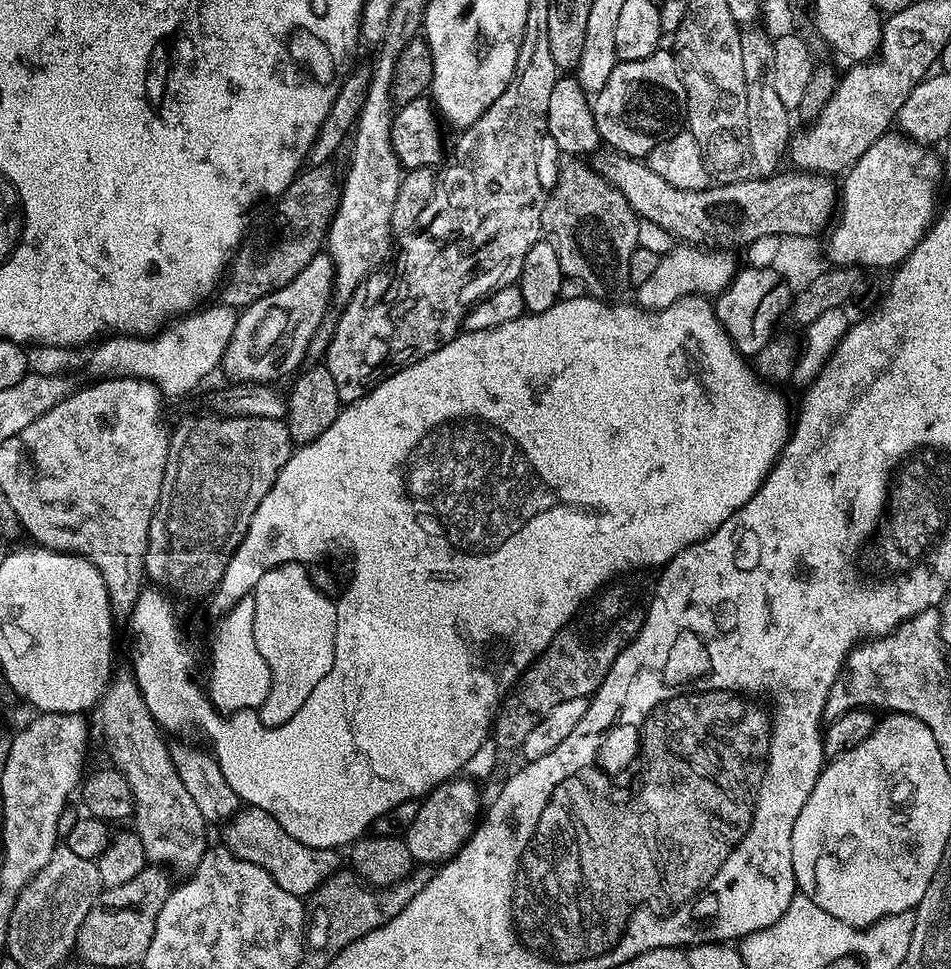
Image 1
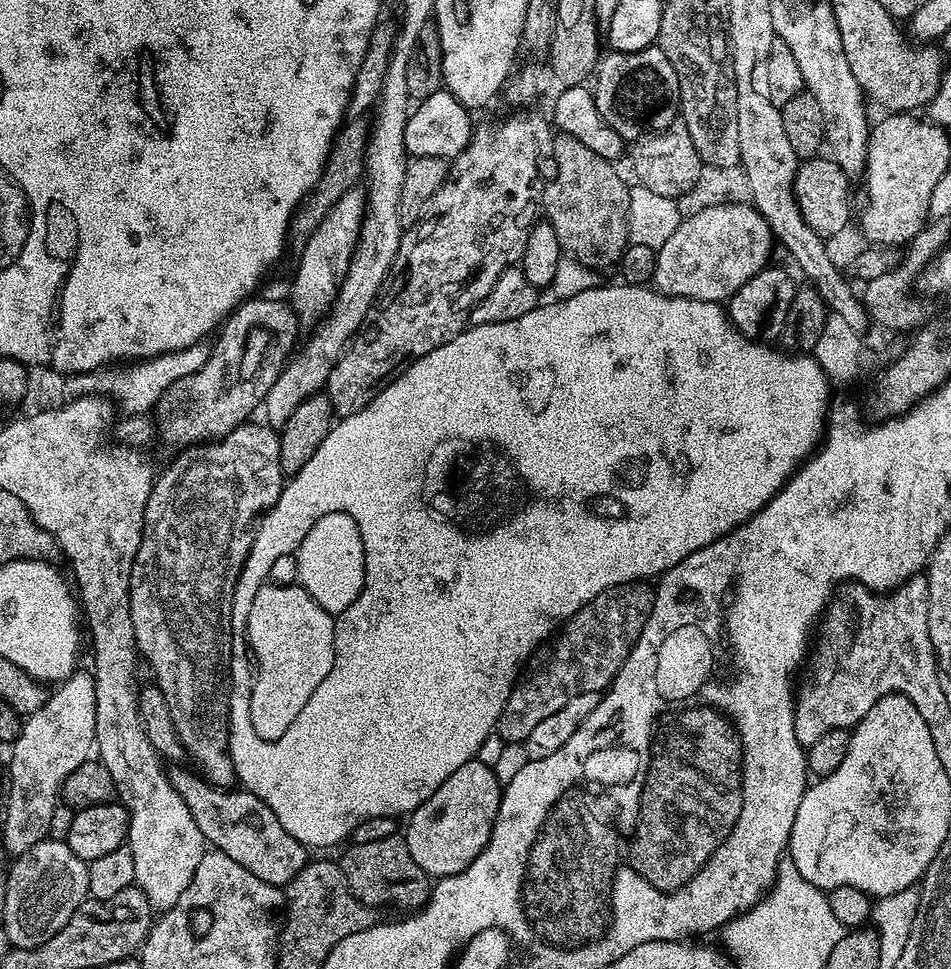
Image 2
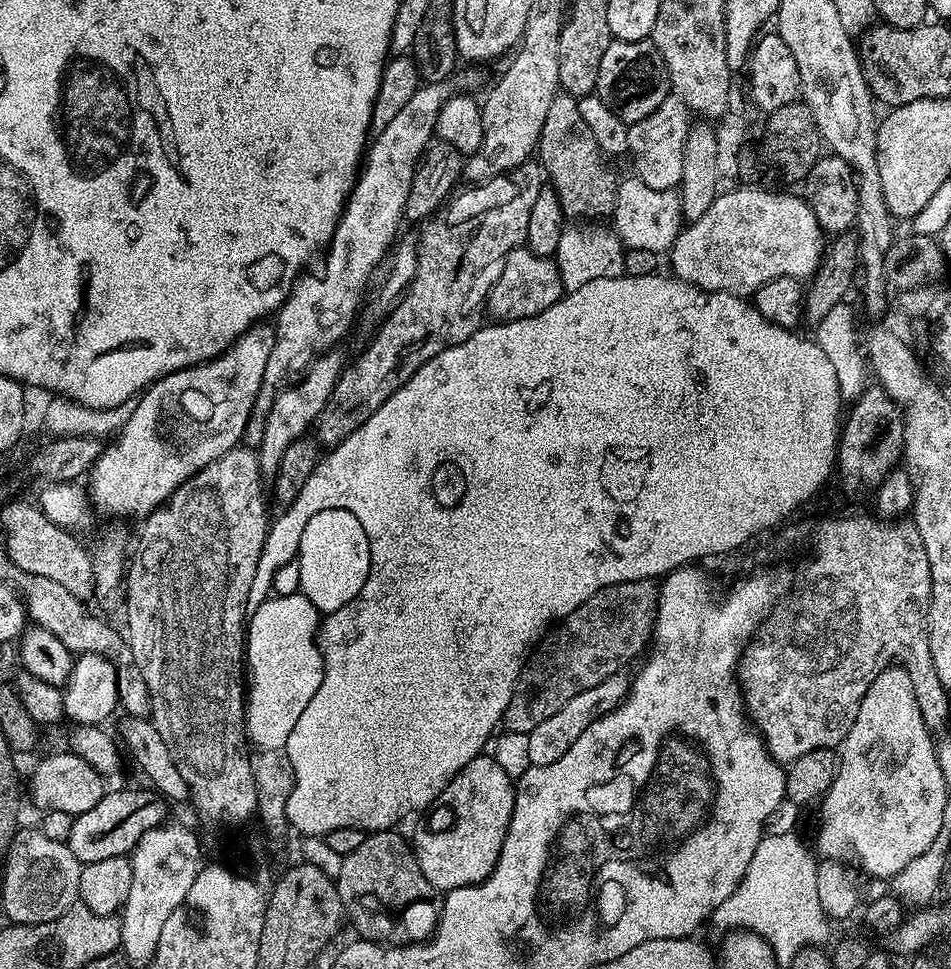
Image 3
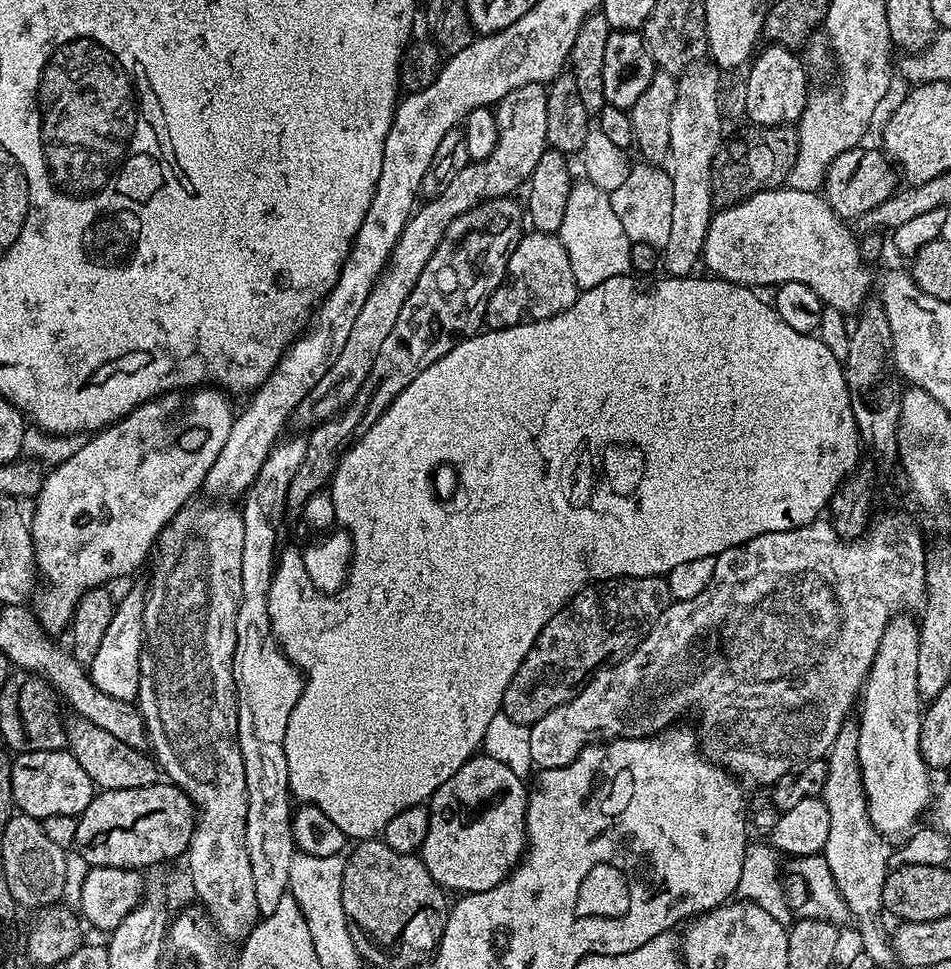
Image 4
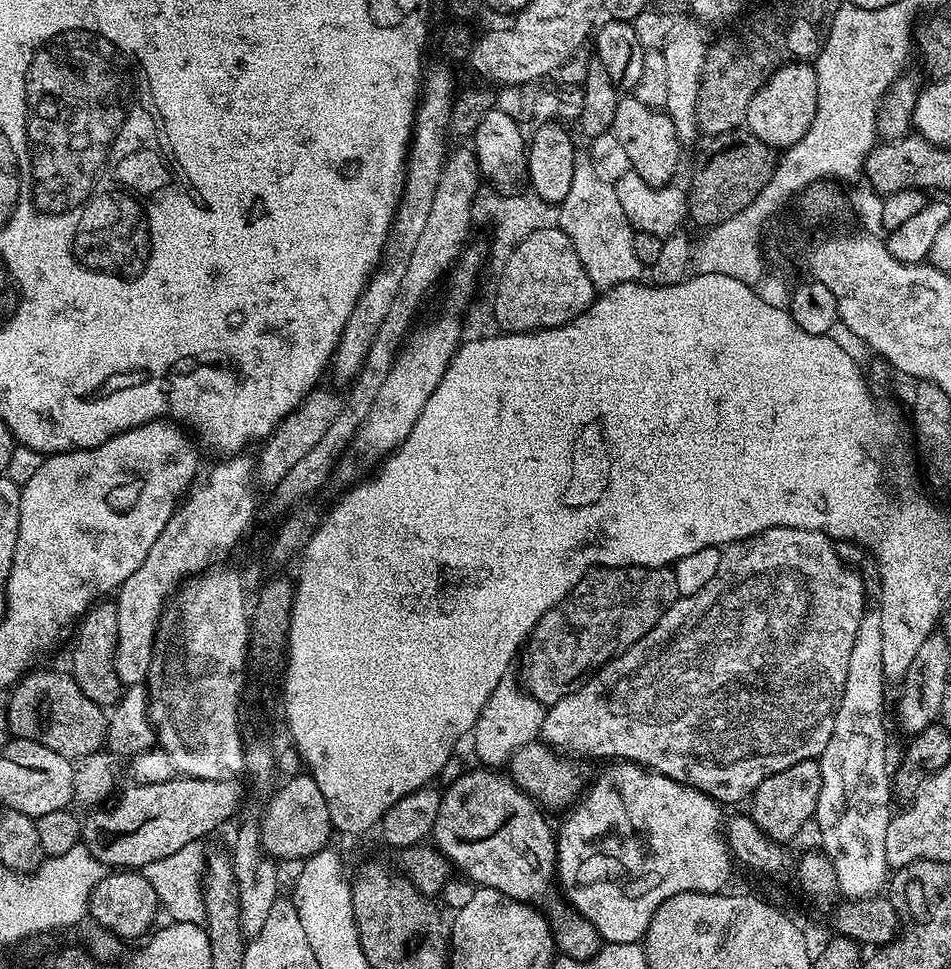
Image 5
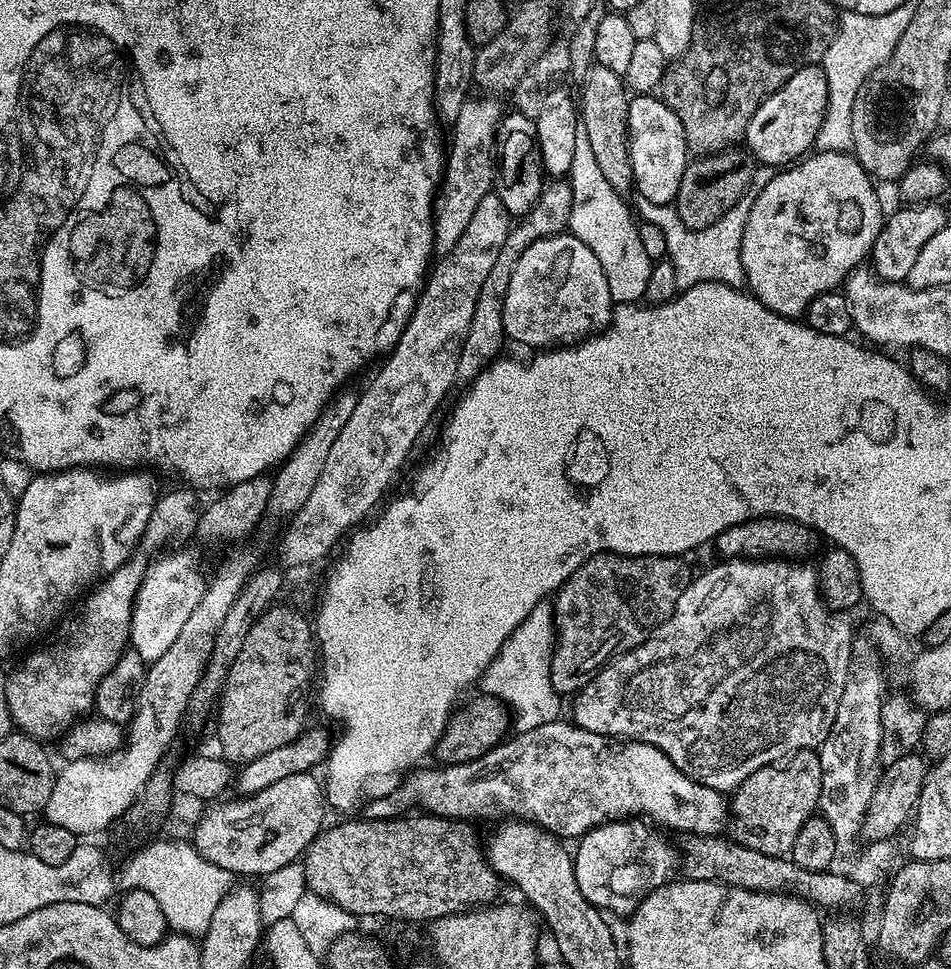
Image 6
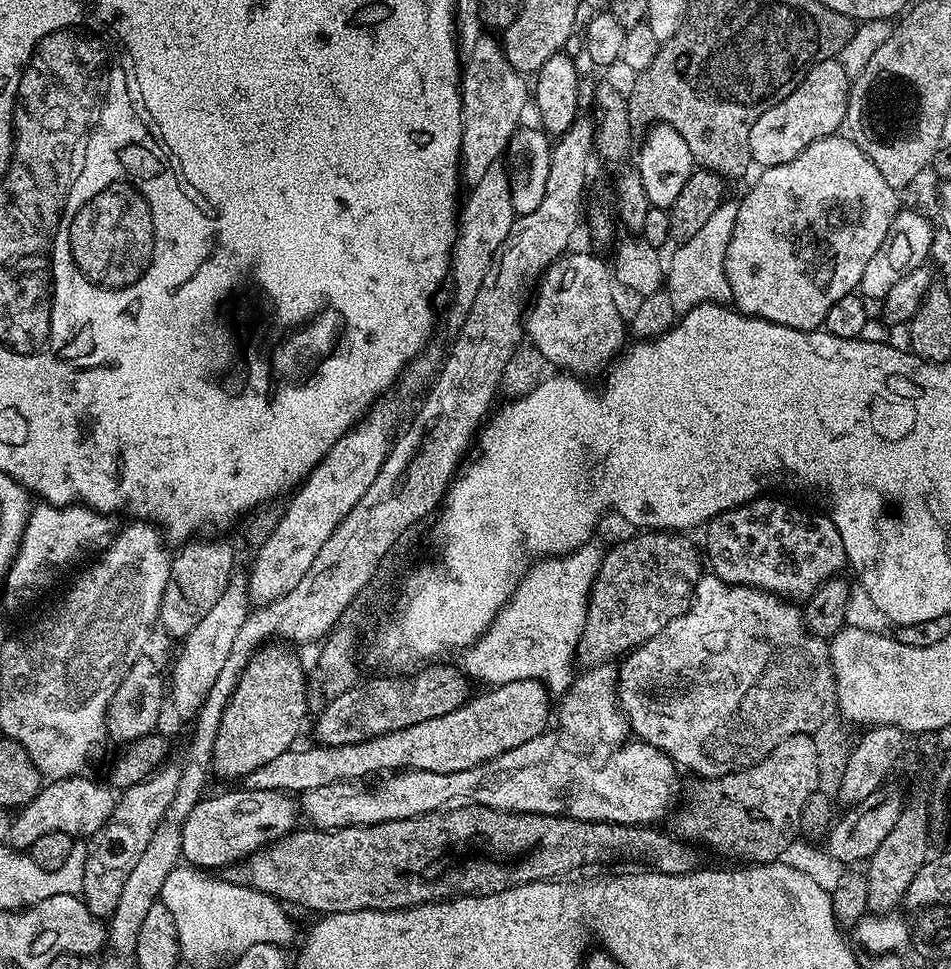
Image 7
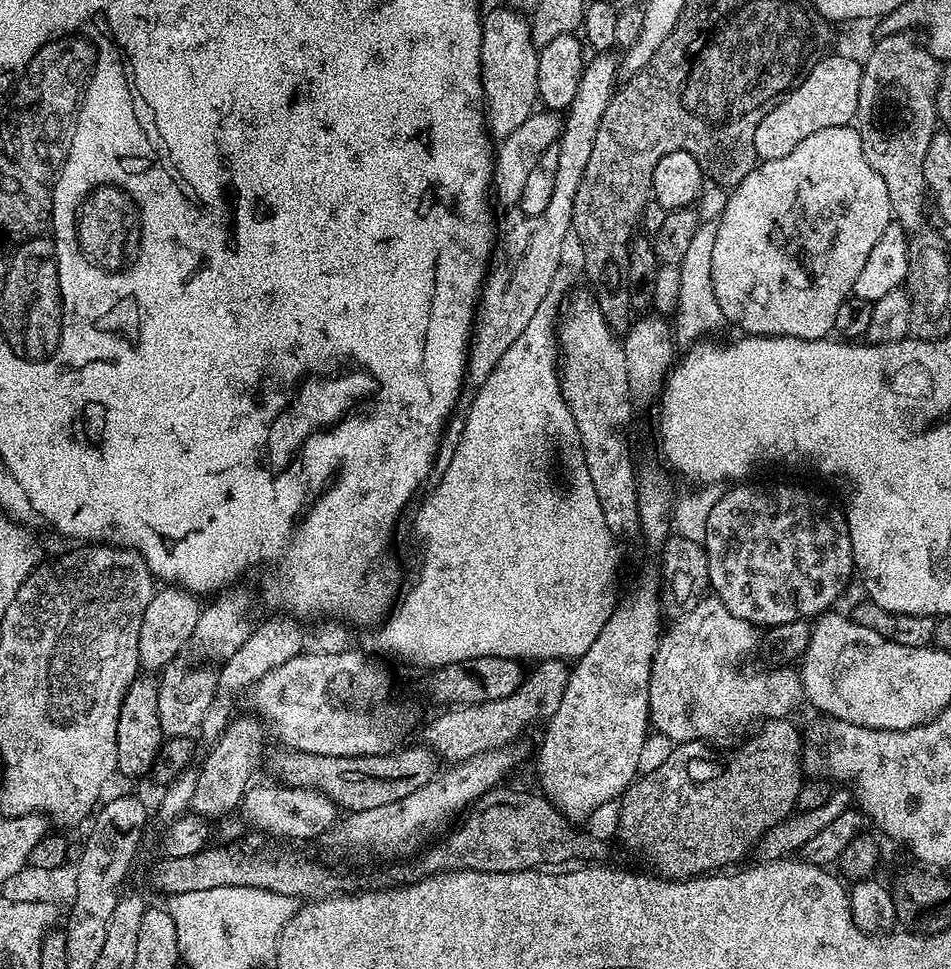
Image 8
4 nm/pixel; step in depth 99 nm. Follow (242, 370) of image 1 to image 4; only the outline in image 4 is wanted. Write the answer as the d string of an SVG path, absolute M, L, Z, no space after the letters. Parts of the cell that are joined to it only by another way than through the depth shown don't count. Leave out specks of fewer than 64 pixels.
M215 386L155 396L116 423L89 435L82 450L45 475L44 485L34 498L36 509L30 512L30 527L36 571L45 584L35 593L34 613L48 633L57 634L71 625L78 602L90 589L111 585L111 580L120 580L143 564L145 567L161 530L195 497L192 495L196 491L203 489L214 458L226 446L234 419L234 407L227 399L231 400Z

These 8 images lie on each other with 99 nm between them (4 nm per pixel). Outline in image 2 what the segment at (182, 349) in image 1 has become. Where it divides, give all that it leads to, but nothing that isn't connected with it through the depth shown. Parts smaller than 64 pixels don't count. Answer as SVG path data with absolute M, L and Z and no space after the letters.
M201 342L186 347L182 351L164 352L160 356L145 361L131 363L127 366L109 366L96 368L94 371L71 373L65 377L65 397L76 399L85 395L112 394L118 386L117 405L122 408L123 415L147 415L151 413L159 402L162 394L182 378L200 372L208 360L211 352L207 343Z

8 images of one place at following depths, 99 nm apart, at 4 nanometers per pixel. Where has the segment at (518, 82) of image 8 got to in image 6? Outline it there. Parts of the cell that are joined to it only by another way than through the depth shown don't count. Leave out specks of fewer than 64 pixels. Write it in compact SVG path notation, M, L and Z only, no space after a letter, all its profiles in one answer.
M469 98L462 106L458 118L451 121L452 144L447 145L444 174L440 191L432 209L432 247L443 254L458 246L462 230L470 222L478 202L493 191L496 182L496 127L500 124L501 101L496 98Z

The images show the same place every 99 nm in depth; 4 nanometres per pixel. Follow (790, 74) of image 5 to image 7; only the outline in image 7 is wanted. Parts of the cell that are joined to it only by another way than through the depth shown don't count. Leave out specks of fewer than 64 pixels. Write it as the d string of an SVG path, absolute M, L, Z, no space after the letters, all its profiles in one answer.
M833 58L813 64L791 94L767 108L762 118L754 122L750 130L753 165L761 169L782 166L782 162L798 158L798 154L802 154L806 146L827 136L837 135L848 113L849 87L850 77L847 70L840 65L839 59Z

